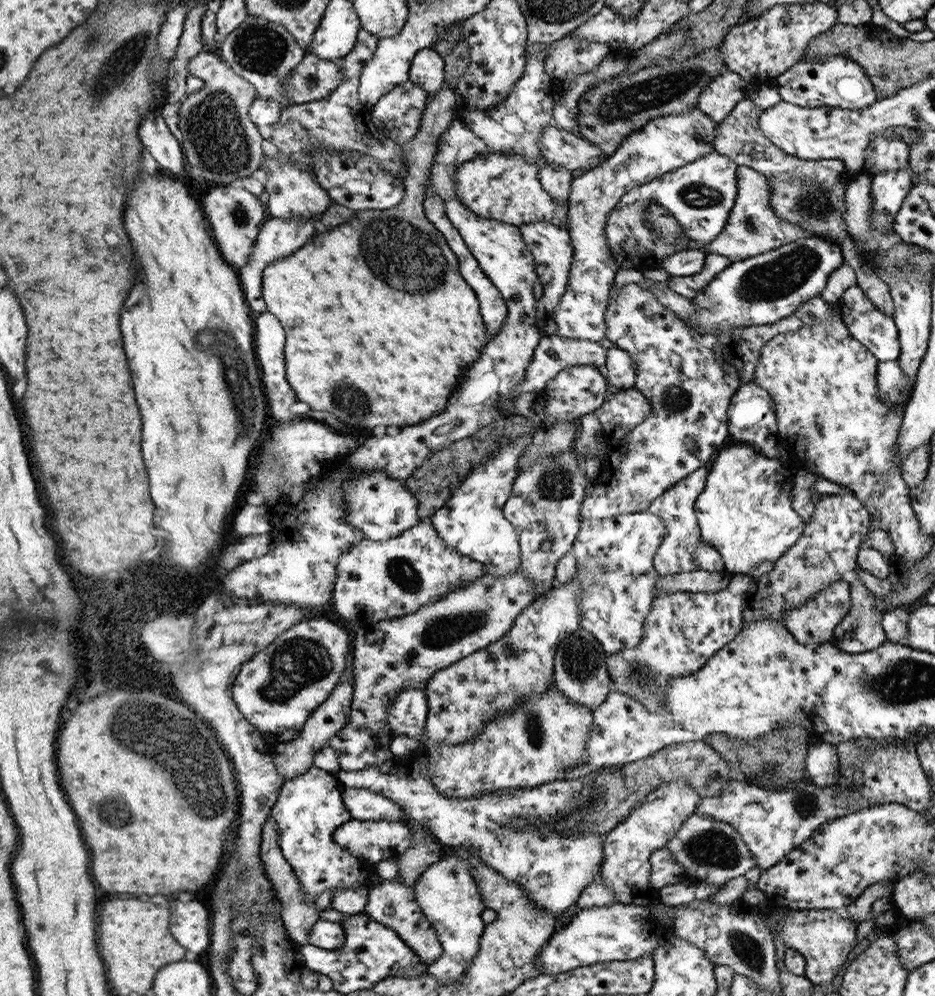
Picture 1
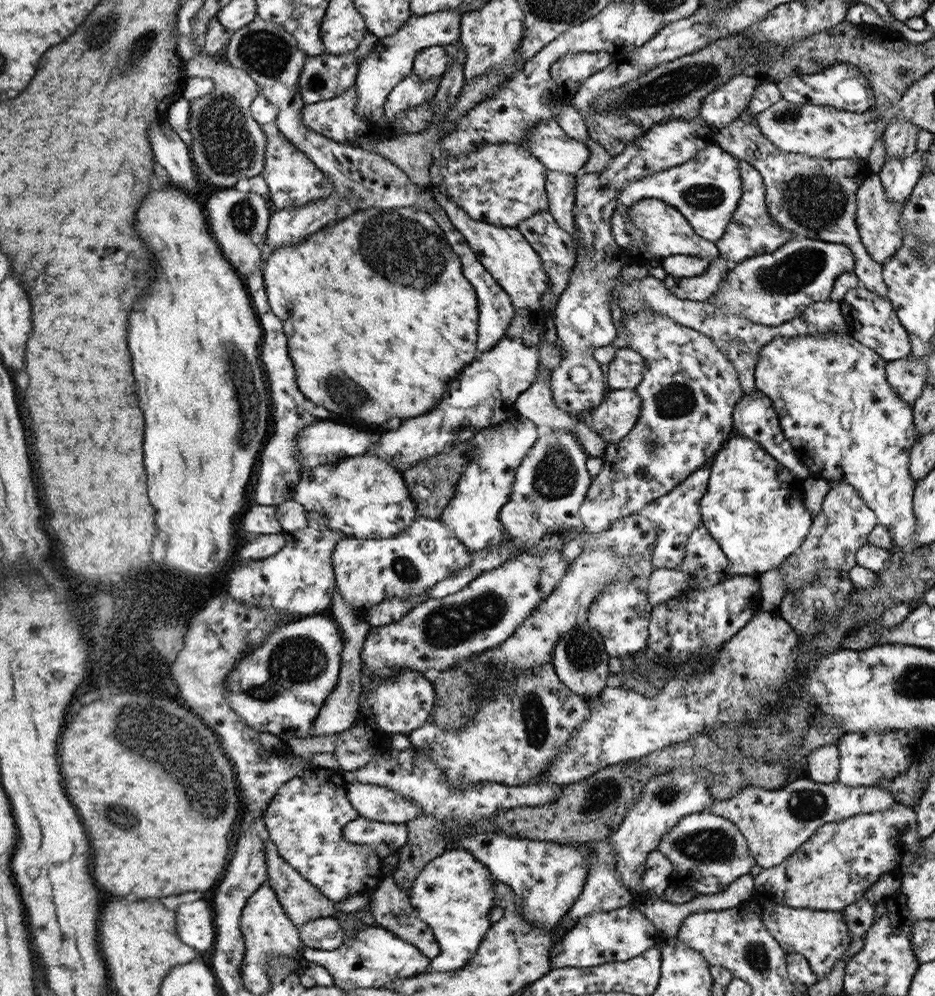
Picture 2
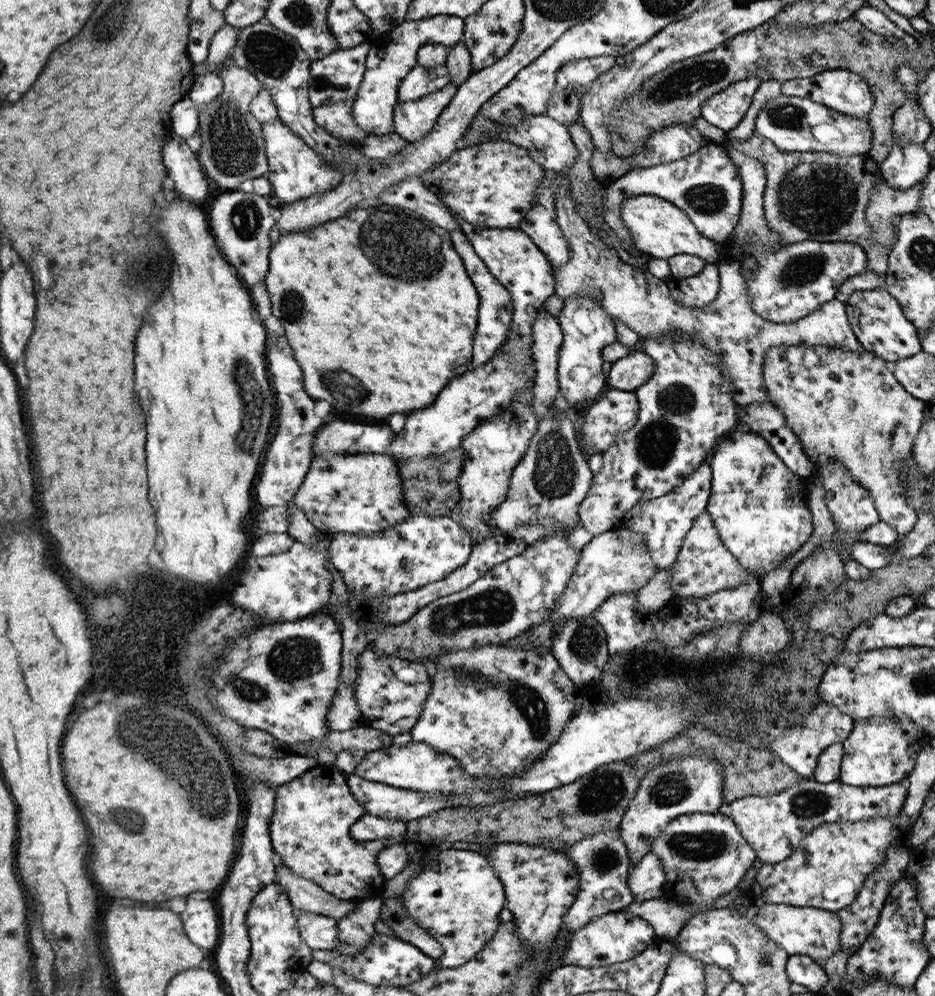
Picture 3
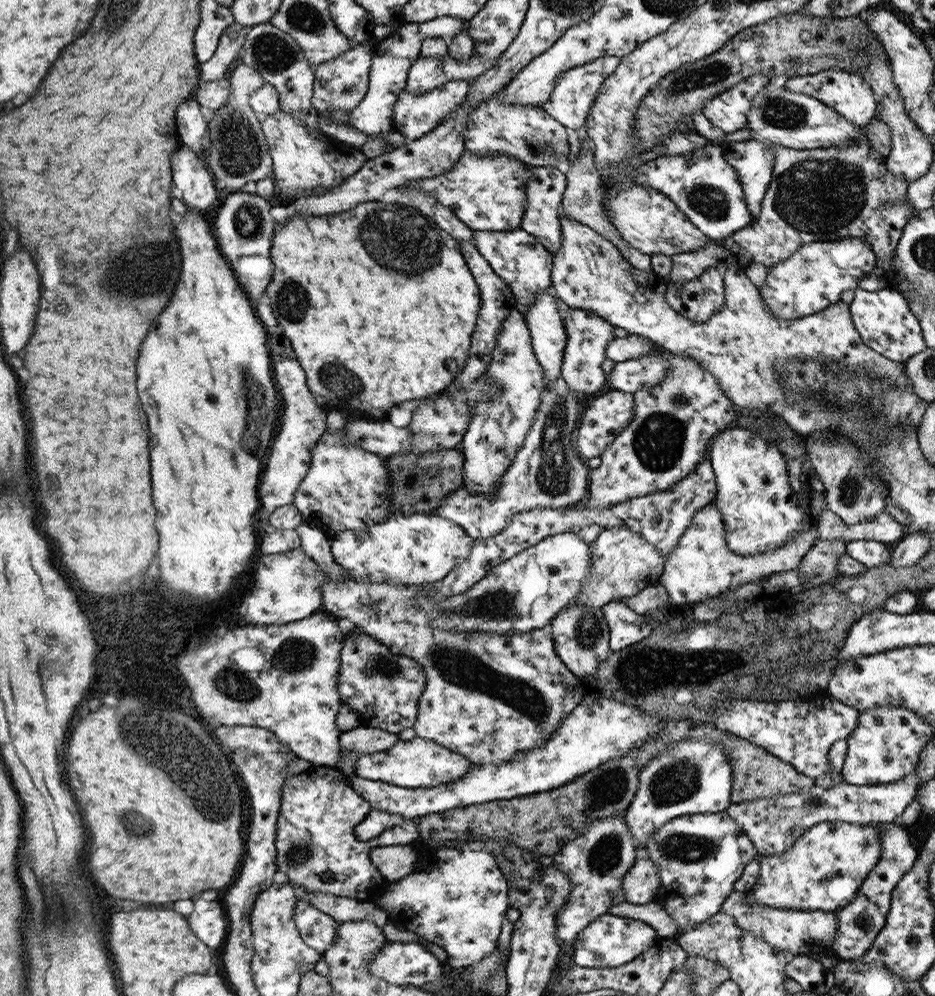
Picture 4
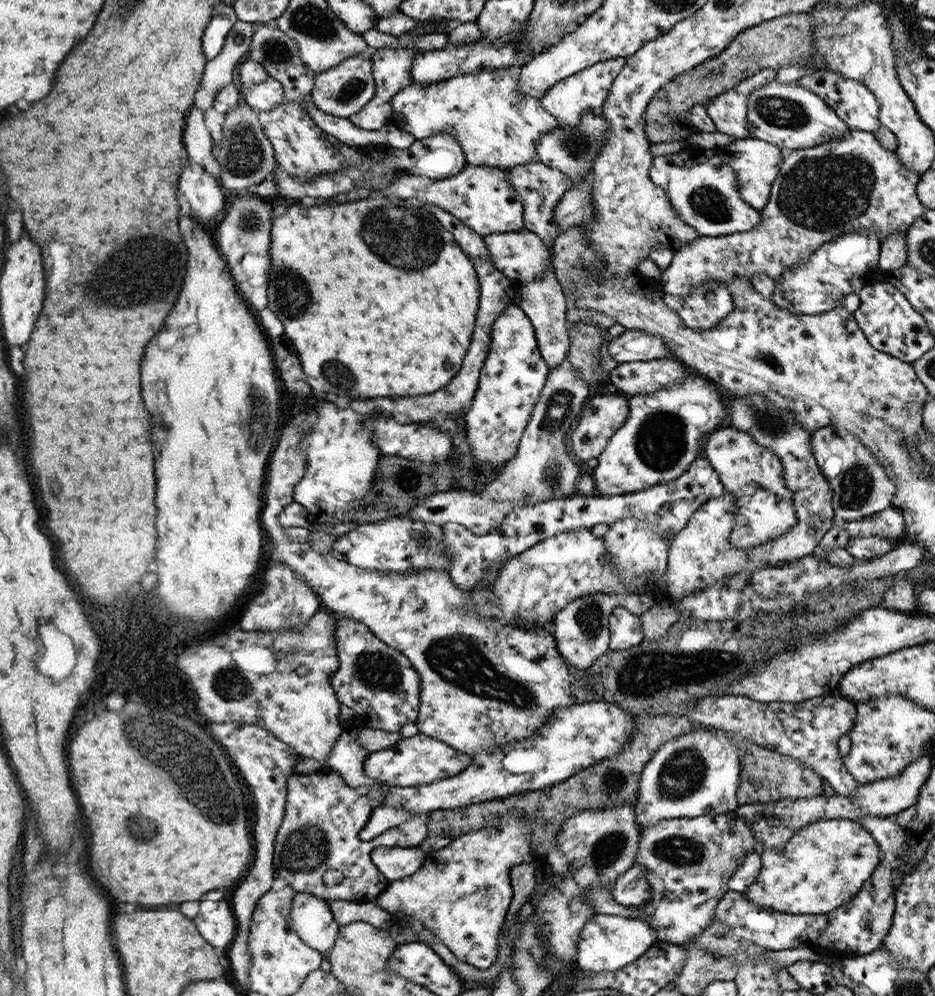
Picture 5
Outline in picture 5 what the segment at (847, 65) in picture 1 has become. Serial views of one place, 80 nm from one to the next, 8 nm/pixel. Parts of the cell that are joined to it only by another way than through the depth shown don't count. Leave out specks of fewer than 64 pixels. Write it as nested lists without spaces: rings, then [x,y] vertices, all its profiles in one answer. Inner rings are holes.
[[[823,68],[818,69],[811,75],[799,78],[796,83],[798,86],[804,86],[806,90],[812,90],[814,94],[825,99],[852,129],[871,133],[878,130],[879,126],[882,125],[879,117],[881,103],[878,102],[877,97],[867,86],[856,82],[853,78]]]

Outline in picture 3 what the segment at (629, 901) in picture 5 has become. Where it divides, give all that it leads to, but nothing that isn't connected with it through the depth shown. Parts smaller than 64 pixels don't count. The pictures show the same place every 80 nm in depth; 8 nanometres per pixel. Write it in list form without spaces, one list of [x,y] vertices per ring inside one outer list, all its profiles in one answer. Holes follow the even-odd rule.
[[[652,853],[645,854],[630,871],[628,884],[638,901],[665,897],[665,866],[661,858]]]

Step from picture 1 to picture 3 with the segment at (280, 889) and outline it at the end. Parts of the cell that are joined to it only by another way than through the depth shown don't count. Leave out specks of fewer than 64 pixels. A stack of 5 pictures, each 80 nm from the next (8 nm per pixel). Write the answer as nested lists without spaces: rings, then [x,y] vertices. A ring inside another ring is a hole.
[[[275,861],[278,882],[276,885],[288,890],[290,902],[294,906],[297,918],[301,912],[311,912],[333,919],[341,919],[358,906],[358,901],[348,901],[336,898],[320,886],[302,878],[284,863]]]

